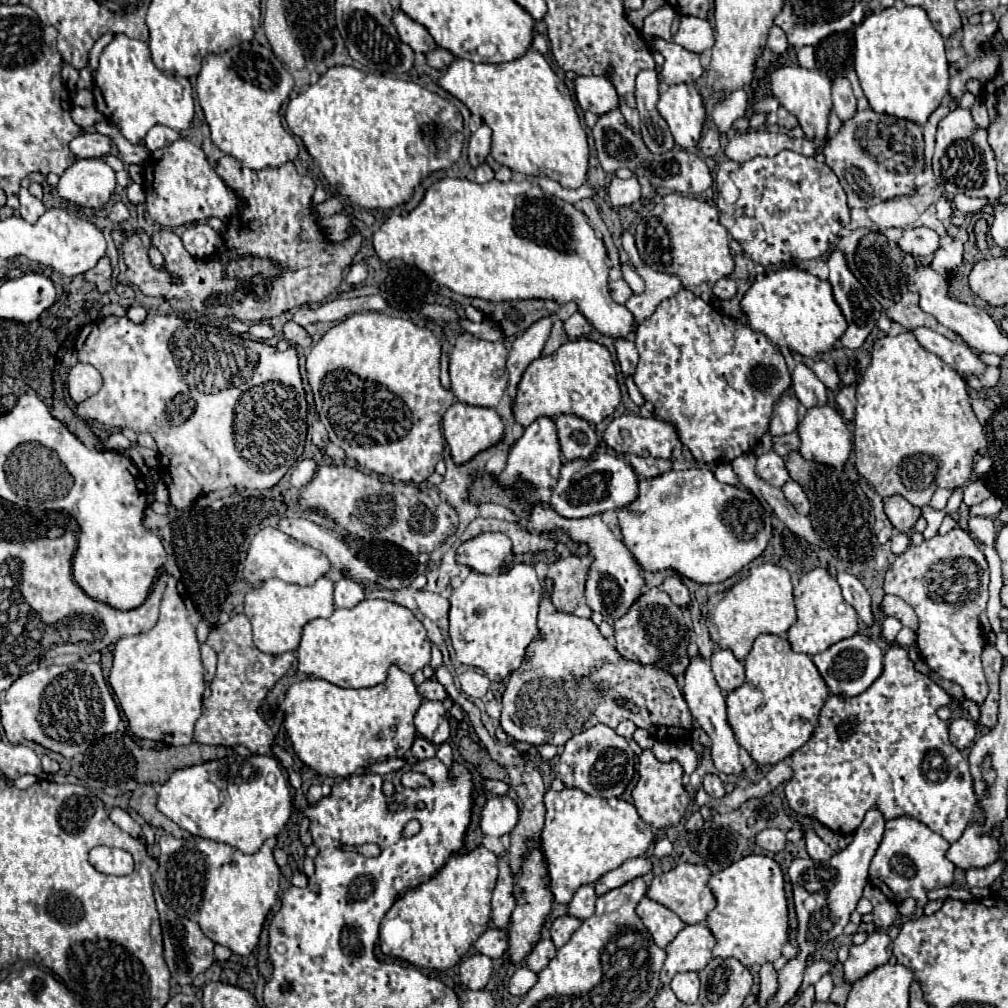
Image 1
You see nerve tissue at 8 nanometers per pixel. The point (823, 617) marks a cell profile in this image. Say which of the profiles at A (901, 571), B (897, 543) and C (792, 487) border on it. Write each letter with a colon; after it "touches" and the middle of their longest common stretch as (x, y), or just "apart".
A: apart
B: apart
C: apart

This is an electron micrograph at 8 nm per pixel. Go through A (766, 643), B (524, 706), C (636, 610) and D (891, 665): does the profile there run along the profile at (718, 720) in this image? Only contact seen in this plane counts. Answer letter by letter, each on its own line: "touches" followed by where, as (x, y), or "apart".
A: touches (728, 722)
B: touches (687, 707)
C: touches (686, 666)
D: apart

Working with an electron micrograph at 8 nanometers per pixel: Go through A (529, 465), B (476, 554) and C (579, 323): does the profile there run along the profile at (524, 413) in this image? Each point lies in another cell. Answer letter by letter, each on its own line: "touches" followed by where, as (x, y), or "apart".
A: touches (540, 416)
B: apart
C: touches (575, 339)

